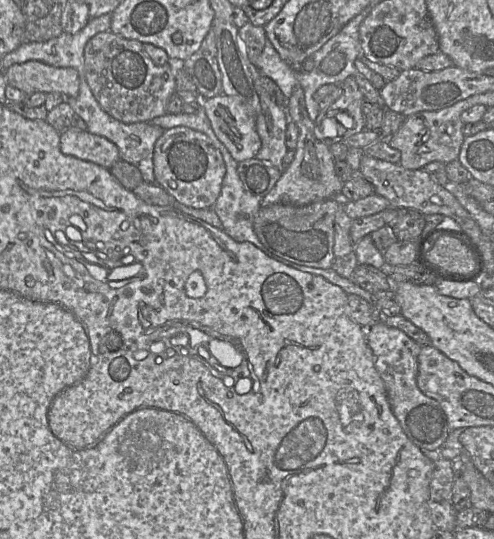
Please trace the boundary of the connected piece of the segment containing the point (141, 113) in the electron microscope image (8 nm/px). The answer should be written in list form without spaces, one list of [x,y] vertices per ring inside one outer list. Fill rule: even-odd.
[[[110,30],[93,36],[84,48],[85,78],[101,108],[113,118],[123,123],[149,122],[167,113],[170,96],[175,89],[175,63],[169,61],[156,65],[146,54],[143,43],[127,39]]]

